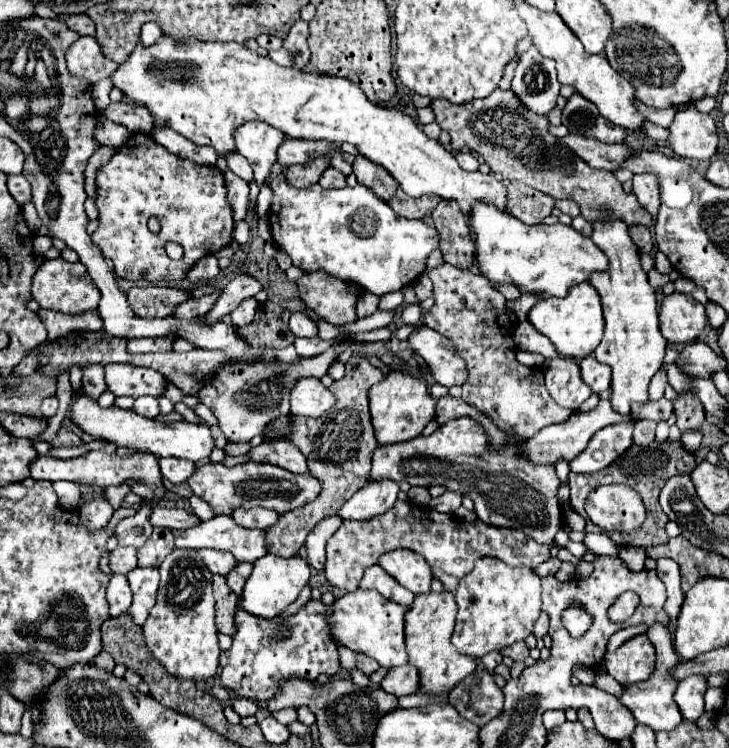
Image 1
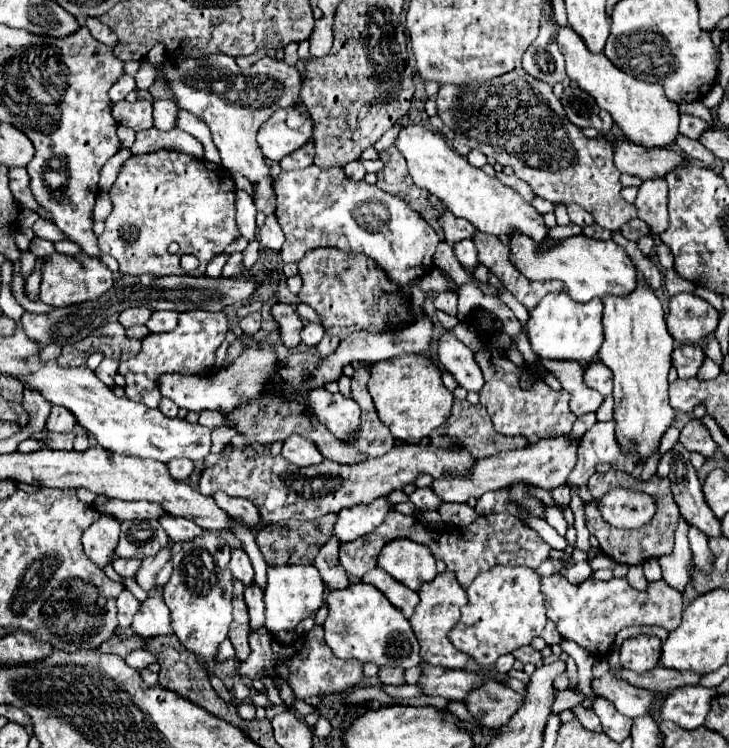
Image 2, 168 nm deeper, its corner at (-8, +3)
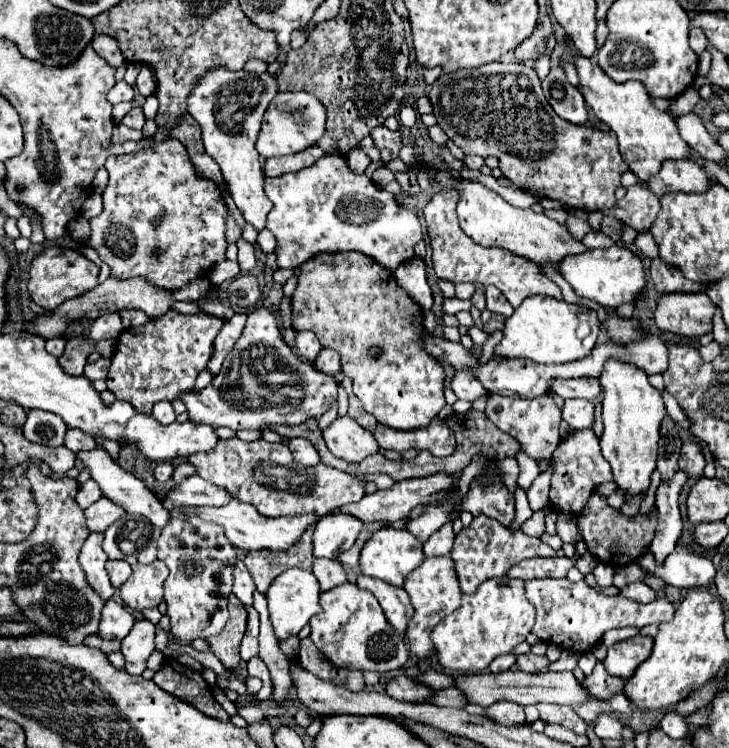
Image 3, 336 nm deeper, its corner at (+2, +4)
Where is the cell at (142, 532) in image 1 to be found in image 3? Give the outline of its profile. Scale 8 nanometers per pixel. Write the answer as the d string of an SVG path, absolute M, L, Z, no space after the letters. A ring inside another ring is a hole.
M122 515L104 531L102 549L108 559L122 559L130 565L156 561L156 541L160 529L152 525L146 517L126 517Z

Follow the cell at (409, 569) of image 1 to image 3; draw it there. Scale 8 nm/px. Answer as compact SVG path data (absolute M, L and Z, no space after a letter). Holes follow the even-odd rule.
M386 527L384 531L376 531L366 543L364 549L360 553L360 571L362 575L368 577L376 577L382 579L390 585L402 587L404 585L404 577L414 571L416 567L420 567L424 561L424 553L422 553L422 543L412 537L412 533L408 533L406 529L394 529L394 527Z

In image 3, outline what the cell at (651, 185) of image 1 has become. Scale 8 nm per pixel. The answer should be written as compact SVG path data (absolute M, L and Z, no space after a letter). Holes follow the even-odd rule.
M638 183L630 187L628 193L612 209L608 209L608 215L642 233L650 229L658 211L660 211L658 197L646 185Z

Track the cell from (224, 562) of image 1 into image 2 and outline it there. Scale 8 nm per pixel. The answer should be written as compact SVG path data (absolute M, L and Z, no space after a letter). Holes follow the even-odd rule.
M232 548L230 570L232 570L232 576L238 578L244 584L250 584L254 580L254 570L252 570L250 558L248 558L248 554L242 548Z

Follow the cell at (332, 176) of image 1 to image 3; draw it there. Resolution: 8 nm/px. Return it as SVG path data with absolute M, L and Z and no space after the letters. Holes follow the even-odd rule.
M362 149L350 151L350 153L346 155L346 159L348 159L348 165L350 165L350 169L352 169L354 173L364 173L366 167L372 163L372 159L370 159Z

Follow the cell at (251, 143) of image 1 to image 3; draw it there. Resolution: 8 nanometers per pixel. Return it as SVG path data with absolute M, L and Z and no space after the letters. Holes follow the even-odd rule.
M304 91L278 93L264 113L256 149L266 159L300 153L304 149L316 145L318 139L324 135L324 129L326 129L326 109L320 99L316 99L314 95L304 93ZM286 109L288 109L288 115L286 115Z

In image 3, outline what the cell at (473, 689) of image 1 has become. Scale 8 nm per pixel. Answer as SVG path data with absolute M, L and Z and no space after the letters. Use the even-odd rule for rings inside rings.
M498 701L494 705L488 707L488 715L506 727L522 727L526 725L526 715L524 715L524 707L520 705L512 705L512 701Z

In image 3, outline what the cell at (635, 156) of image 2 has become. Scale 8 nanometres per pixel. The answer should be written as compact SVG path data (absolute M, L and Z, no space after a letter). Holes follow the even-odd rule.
M690 159L664 161L658 175L648 181L648 187L662 197L664 193L706 193L712 187L712 179L706 171Z

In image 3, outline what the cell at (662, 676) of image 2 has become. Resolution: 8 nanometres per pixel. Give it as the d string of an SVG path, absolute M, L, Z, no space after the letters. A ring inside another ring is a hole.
M596 663L594 667L594 673L590 677L586 677L582 683L582 689L588 691L590 697L594 699L608 699L612 697L616 691L622 691L624 689L624 679L620 677L612 677L606 673L604 669L604 663Z

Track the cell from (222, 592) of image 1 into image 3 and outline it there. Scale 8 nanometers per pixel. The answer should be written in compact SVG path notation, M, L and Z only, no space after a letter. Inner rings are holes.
M230 595L228 609L230 609L230 617L226 621L226 627L222 629L220 635L210 637L208 645L210 651L222 661L224 669L234 669L240 663L238 647L246 633L246 609L234 595Z

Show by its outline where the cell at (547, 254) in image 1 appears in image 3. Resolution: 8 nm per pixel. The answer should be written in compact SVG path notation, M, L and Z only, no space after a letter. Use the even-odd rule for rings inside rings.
M620 245L572 255L572 257L566 257L560 265L562 265L562 277L574 287L574 291L580 297L594 299L606 309L616 309L622 303L638 301L638 297L646 291L646 275L644 275L642 259L634 255L630 249Z

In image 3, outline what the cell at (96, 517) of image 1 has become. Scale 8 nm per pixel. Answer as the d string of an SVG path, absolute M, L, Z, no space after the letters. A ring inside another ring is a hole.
M92 533L84 545L82 545L82 551L80 551L80 565L86 573L86 579L88 579L88 585L92 585L92 589L104 599L112 599L112 595L116 593L116 589L112 587L110 579L108 579L108 573L104 569L108 557L106 553L102 551L102 539L104 535L102 533Z

